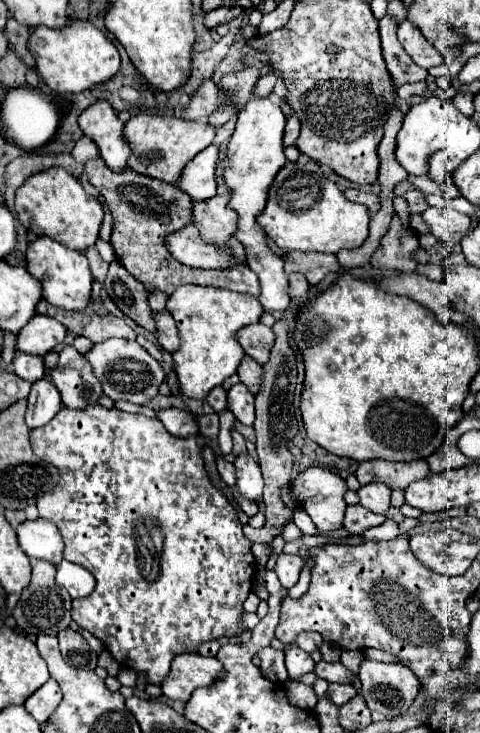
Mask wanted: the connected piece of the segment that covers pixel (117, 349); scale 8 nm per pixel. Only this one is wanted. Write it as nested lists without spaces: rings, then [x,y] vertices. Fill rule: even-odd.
[[[108,338],[104,342],[94,344],[84,356],[92,364],[94,376],[100,380],[104,394],[110,396],[112,400],[128,400],[134,404],[146,404],[158,394],[158,388],[164,382],[164,372],[160,364],[136,340]]]

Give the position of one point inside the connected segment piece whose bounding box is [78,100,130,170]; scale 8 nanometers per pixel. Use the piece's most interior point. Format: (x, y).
(99, 121)

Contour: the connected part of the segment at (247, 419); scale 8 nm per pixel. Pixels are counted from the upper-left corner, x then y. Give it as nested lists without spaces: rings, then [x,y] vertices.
[[[234,384],[228,390],[228,410],[236,416],[238,422],[252,426],[254,424],[254,394],[244,384]]]

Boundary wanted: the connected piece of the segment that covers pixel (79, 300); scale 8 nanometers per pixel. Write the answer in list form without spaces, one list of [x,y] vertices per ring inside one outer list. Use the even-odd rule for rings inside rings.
[[[38,236],[34,242],[28,244],[26,270],[40,280],[42,298],[52,306],[64,310],[82,310],[84,306],[88,306],[92,292],[92,274],[88,268],[88,260],[82,252],[76,252],[48,236]]]

